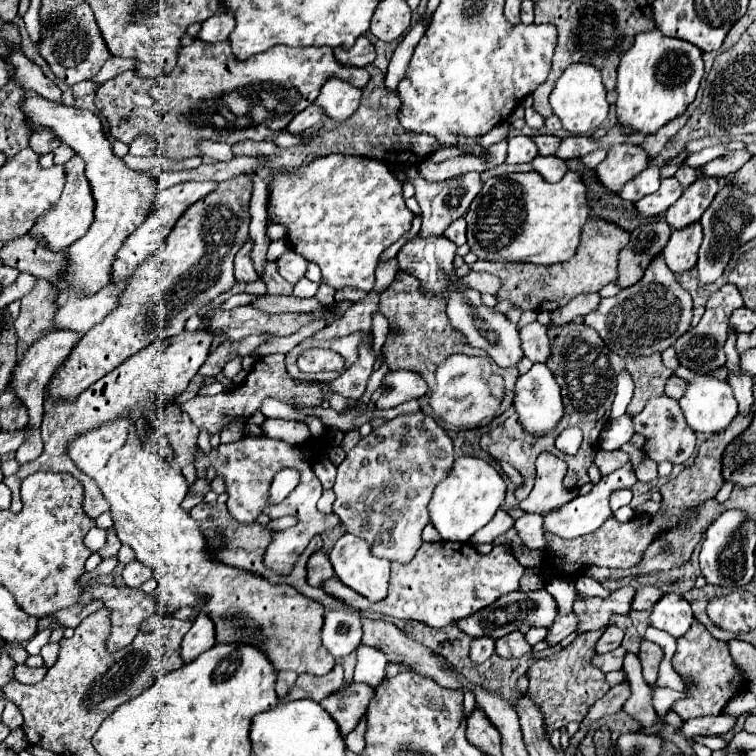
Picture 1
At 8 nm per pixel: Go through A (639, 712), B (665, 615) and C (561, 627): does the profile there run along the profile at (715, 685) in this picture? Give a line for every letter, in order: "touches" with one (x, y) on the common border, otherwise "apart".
A: apart
B: touches (686, 630)
C: apart

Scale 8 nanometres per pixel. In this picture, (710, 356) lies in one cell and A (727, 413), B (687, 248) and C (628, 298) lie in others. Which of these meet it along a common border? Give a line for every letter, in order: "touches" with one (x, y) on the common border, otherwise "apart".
A: touches (693, 370)
B: apart
C: touches (681, 335)

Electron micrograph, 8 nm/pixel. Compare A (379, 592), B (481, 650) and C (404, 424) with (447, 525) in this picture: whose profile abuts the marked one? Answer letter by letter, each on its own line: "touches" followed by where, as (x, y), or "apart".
A: apart
B: apart
C: touches (434, 488)

